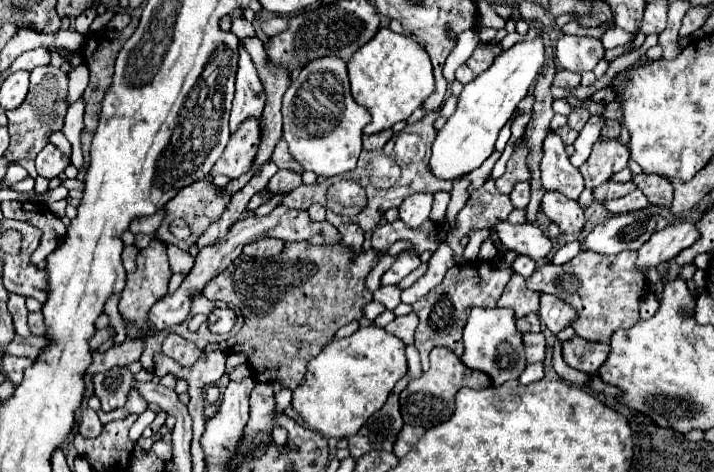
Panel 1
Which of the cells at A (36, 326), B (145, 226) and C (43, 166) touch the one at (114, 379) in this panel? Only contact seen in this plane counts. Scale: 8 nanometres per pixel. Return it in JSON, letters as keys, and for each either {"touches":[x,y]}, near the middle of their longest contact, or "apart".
{"A":"apart","B":"apart","C":"apart"}

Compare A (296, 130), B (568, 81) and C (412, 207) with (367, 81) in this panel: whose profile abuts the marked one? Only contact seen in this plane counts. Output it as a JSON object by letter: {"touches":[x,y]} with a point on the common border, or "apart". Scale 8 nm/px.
{"A":{"touches":[356,100]},"B":"apart","C":"apart"}

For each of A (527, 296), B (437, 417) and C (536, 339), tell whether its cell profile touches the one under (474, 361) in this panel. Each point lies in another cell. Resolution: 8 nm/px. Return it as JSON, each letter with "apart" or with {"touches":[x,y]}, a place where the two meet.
{"A":{"touches":[510,308]},"B":{"touches":[477,369]},"C":{"touches":[523,349]}}

